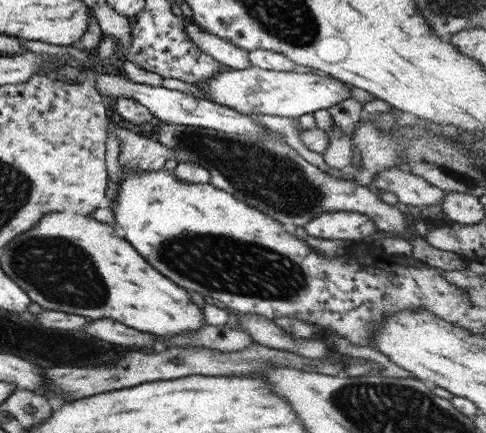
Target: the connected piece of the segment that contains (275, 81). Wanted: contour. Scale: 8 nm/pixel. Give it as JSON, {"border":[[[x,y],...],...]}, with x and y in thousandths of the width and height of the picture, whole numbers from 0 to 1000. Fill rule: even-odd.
{"border":[[[512,152],[500,162],[461,162],[422,189],[397,196],[430,217],[430,231],[440,238],[463,242],[512,268],[533,261],[603,275],[619,263],[640,263],[648,254],[673,254],[677,245],[710,226],[722,226],[722,212],[710,192],[656,164],[570,166]]]}

